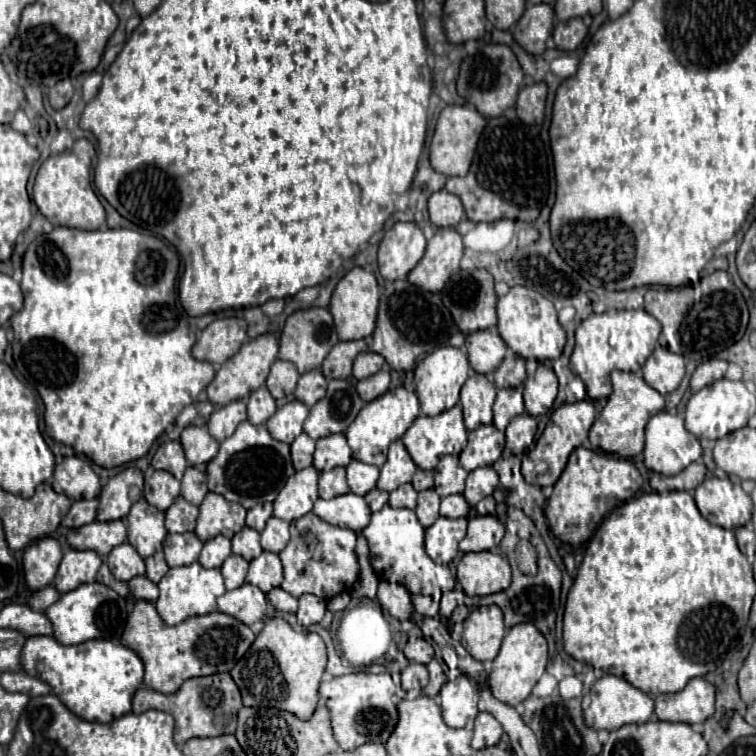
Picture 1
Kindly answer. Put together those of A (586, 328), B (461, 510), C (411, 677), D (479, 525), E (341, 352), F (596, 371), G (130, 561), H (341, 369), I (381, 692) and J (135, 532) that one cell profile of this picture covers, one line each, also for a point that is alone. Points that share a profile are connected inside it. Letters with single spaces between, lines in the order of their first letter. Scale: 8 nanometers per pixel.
A F
B
C
D
E H
G
I
J

